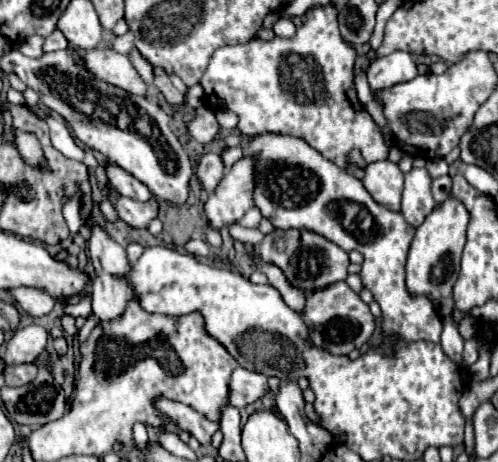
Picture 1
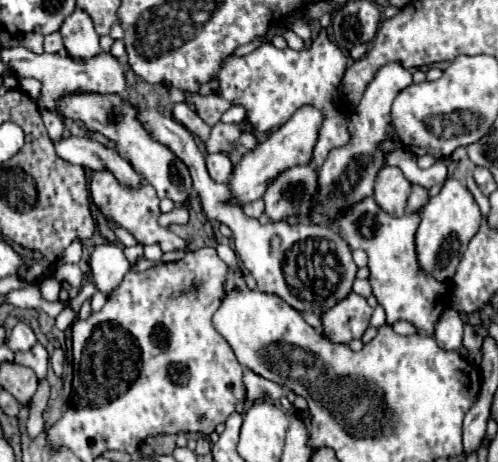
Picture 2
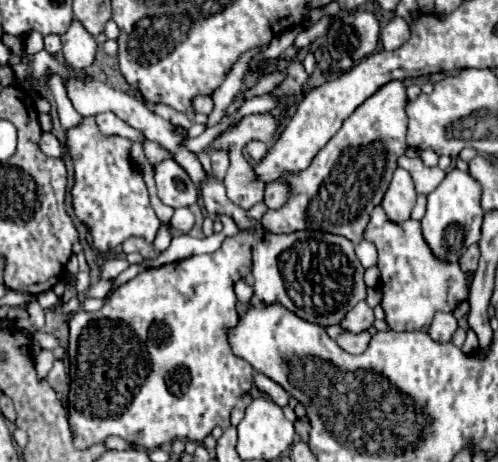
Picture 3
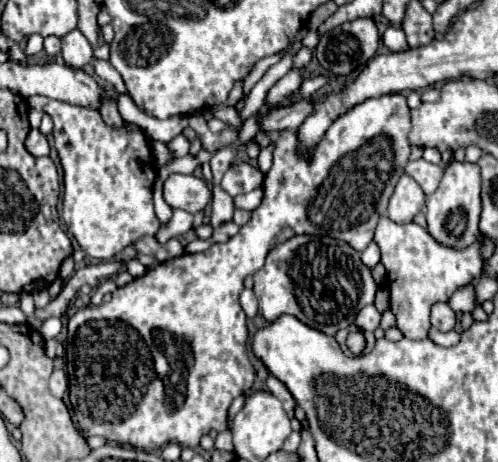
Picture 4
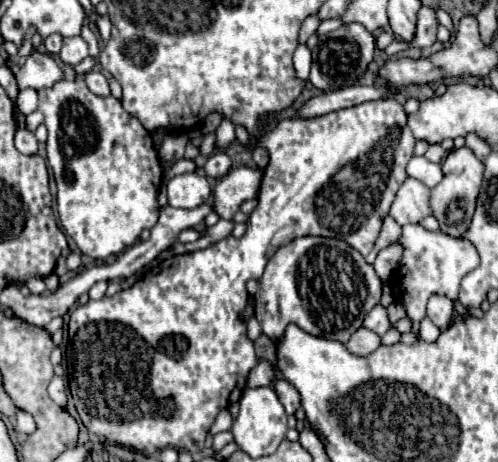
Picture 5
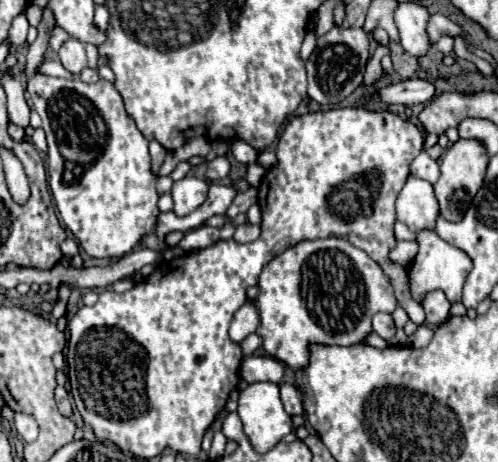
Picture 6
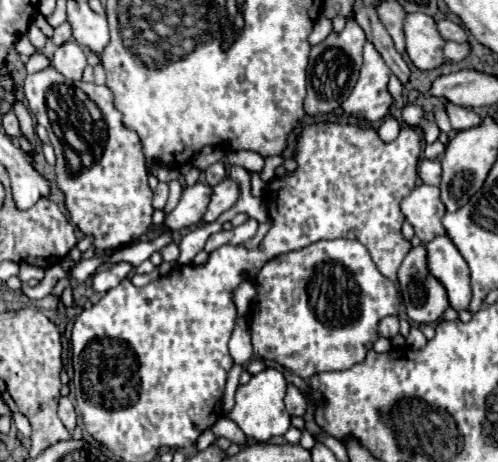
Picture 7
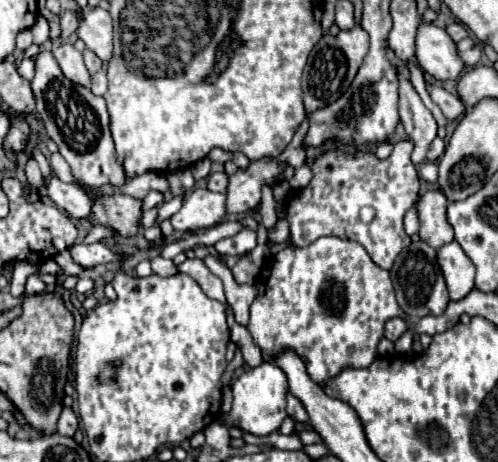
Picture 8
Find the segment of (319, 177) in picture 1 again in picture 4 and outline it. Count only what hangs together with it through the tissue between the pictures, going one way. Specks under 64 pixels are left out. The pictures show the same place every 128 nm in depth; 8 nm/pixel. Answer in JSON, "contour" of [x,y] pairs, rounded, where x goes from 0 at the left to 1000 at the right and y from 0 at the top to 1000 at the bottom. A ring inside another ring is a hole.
{"contour":[[[514,407],[514,411],[506,411],[506,416],[478,420],[478,424],[470,429],[470,446],[482,450],[482,455],[498,455],[498,459],[506,459],[506,455],[522,442],[522,433],[526,433],[526,411]],[[767,468],[751,506],[751,524],[767,541],[767,571],[783,593],[783,671],[795,684],[795,706],[823,736],[851,736],[863,710],[863,667],[876,654],[900,654],[908,632],[956,602],[968,584],[964,524],[928,541],[876,524],[855,494],[835,481],[795,485]]]}

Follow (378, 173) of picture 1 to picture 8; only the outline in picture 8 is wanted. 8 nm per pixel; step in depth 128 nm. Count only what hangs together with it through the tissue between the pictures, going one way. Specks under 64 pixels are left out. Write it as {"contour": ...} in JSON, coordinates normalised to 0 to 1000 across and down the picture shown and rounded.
{"contour":[[[863,411],[839,429],[843,515],[867,537],[884,537],[912,519],[912,494],[896,472],[900,433],[884,411]]]}

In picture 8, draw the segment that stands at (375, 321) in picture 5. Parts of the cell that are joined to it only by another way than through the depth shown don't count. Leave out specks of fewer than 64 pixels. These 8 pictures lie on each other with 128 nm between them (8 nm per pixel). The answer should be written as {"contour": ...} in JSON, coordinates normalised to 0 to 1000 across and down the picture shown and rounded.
{"contour":[[[787,688],[775,697],[775,732],[787,740],[795,740],[815,714],[819,714],[819,701],[803,688]]]}

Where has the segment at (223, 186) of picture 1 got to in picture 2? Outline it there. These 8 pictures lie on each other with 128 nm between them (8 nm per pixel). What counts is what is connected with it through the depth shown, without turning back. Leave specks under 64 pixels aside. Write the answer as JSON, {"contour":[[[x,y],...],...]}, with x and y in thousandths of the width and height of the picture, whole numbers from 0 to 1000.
{"contour":[[[614,225],[602,238],[594,238],[594,247],[574,268],[566,268],[554,286],[546,286],[538,294],[538,303],[522,307],[510,325],[502,325],[498,333],[490,333],[486,346],[470,359],[470,372],[466,372],[466,385],[462,385],[462,407],[466,407],[470,433],[482,446],[494,442],[494,437],[518,433],[518,429],[526,429],[526,420],[534,416],[538,398],[558,377],[566,377],[570,368],[578,368],[586,359],[622,355],[627,325],[631,325],[631,312],[635,312],[647,260],[651,260],[647,238]]]}

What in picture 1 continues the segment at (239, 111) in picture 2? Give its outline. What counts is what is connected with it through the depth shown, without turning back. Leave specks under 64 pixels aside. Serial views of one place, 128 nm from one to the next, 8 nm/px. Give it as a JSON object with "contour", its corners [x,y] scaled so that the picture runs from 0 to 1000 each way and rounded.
{"contour":[[[438,238],[434,260],[438,260],[438,268],[446,277],[458,277],[458,281],[470,281],[474,268],[478,268],[478,251],[470,242],[462,242],[462,238]]]}

